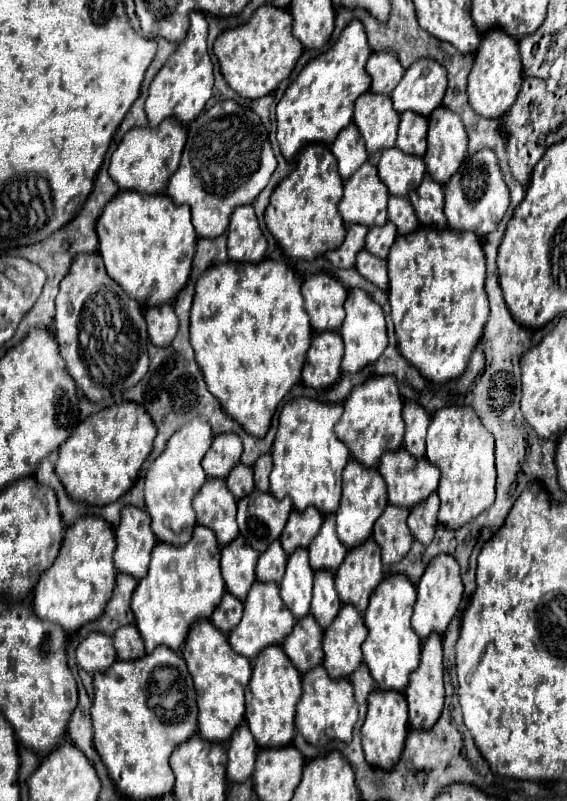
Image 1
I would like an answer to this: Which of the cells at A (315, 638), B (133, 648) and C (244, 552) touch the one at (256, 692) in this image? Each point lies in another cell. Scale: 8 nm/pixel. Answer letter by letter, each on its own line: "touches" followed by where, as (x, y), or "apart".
A: touches (290, 660)
B: apart
C: apart

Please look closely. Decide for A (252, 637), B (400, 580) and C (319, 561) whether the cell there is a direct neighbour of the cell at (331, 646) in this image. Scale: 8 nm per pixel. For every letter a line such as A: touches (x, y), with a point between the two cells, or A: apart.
A: apart
B: touches (366, 636)
C: apart

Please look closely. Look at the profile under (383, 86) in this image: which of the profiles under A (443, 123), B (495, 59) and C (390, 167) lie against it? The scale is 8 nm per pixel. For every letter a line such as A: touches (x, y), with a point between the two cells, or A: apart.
A: apart
B: apart
C: apart

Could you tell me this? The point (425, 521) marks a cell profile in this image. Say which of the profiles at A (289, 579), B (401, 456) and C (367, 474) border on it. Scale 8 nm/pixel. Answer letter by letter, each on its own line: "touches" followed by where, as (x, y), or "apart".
A: apart
B: touches (424, 499)
C: apart

